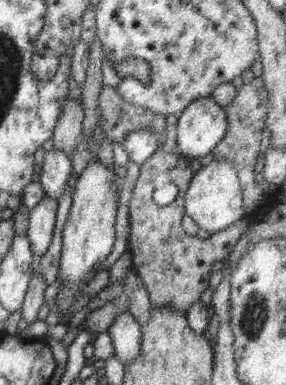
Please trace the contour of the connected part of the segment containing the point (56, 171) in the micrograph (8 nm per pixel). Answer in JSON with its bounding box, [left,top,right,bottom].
[37,148,74,202]

